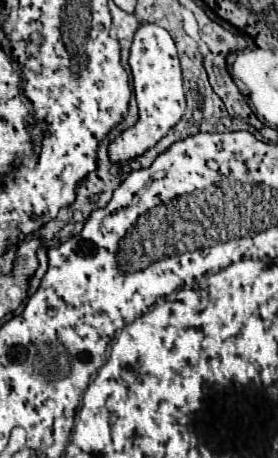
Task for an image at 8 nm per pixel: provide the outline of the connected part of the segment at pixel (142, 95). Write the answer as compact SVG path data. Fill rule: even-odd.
M150 23L142 25L134 35L128 65L132 71L134 95L138 101L138 121L134 127L122 131L118 139L108 145L108 159L114 165L132 161L144 155L148 149L152 149L180 121L186 109L180 61L178 61L176 45L166 29Z

